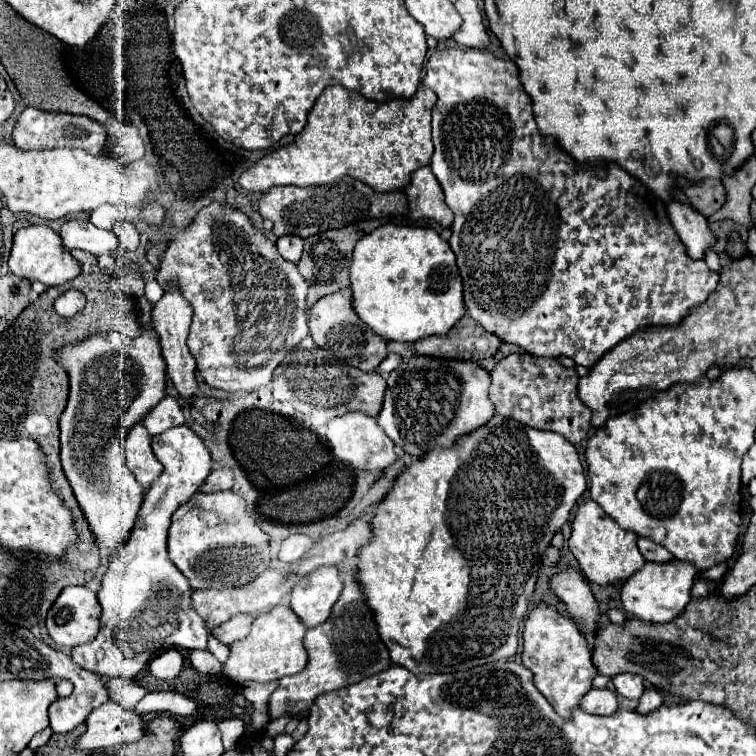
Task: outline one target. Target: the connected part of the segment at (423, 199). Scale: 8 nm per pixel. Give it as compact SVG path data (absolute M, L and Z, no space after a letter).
M430 166L418 168L404 192L408 196L410 218L432 218L442 228L448 228L452 224L452 212L444 202L442 186L438 184Z

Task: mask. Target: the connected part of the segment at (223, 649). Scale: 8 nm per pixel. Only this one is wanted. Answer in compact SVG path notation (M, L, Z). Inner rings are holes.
M212 634L208 636L208 650L210 650L220 662L226 662L226 658L228 658L228 646L220 644Z

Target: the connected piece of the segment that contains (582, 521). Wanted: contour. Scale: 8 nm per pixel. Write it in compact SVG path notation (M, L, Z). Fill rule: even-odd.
M586 500L578 512L576 518L572 522L572 536L568 540L570 552L576 556L584 576L592 582L592 584L600 584L606 586L608 582L614 580L626 580L628 576L632 576L636 570L640 570L644 566L644 558L636 546L636 534L632 530L624 530L620 528L594 500Z

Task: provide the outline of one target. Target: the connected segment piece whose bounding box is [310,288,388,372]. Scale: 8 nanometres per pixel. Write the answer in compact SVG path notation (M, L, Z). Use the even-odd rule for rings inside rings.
M350 288L336 292L336 294L330 294L330 296L324 296L324 300L318 300L312 306L312 310L310 310L310 332L312 332L314 342L320 348L328 350L338 360L344 360L346 364L350 364L358 370L364 370L364 372L376 370L388 354L386 340L382 336L378 336L368 324L364 324L360 320L360 316L356 314Z

